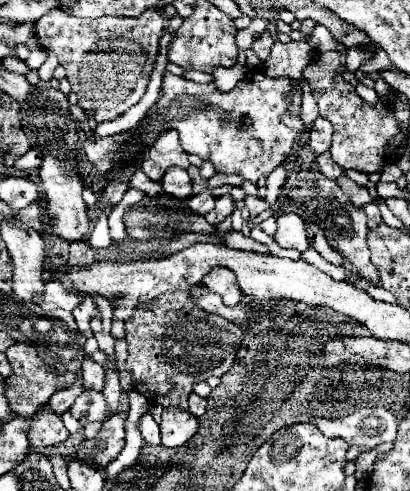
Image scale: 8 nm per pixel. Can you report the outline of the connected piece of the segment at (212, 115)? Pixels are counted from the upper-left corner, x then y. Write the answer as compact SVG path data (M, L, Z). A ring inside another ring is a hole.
M260 69L248 73L228 93L218 91L214 83L202 85L184 77L176 77L172 73L164 73L162 95L156 103L156 109L144 117L138 129L96 141L86 141L84 151L100 173L108 173L114 167L130 161L140 151L140 143L152 145L164 129L178 129L186 153L210 159L218 173L238 173L244 179L256 183L262 175L272 173L288 157L296 137L304 129L302 119L290 115L288 111L292 105L290 97L292 85L286 77L268 77ZM240 119L250 119L250 123L240 127Z

